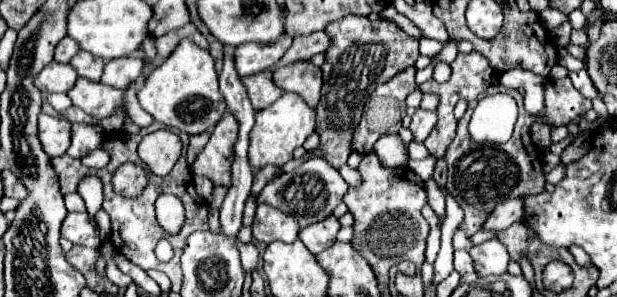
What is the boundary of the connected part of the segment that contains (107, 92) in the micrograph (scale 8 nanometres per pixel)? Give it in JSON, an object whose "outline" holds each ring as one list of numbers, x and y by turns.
{"outline":[[80,79,68,91,74,107,80,107,84,113,102,121,116,113,116,109,124,109,124,91,108,87,104,83,94,83,90,79]]}

